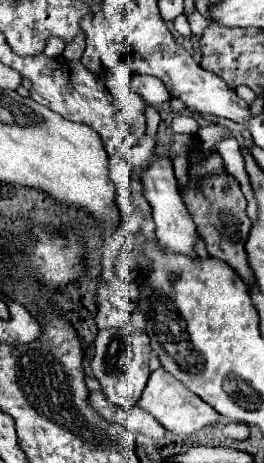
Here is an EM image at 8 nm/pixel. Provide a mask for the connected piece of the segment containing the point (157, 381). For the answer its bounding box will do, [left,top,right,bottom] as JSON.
[138,367,220,437]

